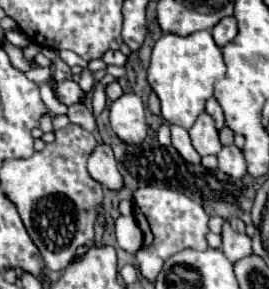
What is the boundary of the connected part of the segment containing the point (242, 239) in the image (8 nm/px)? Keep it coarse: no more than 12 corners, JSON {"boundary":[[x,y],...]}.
{"boundary":[[222,224],[222,252],[230,262],[252,254],[252,240]]}

